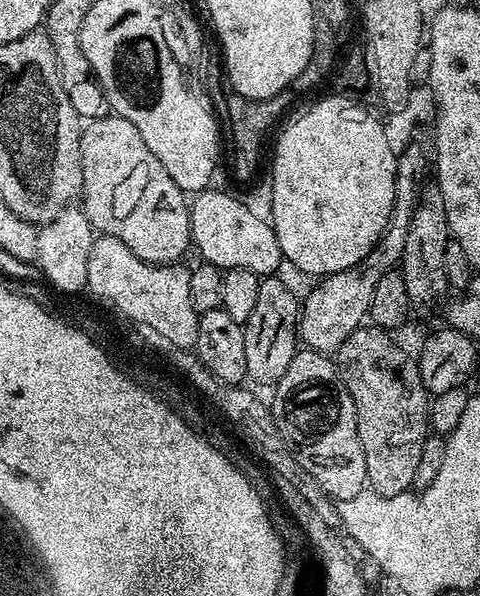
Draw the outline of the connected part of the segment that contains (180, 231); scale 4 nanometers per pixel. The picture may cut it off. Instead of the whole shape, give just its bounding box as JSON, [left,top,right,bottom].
[80,113,191,265]

